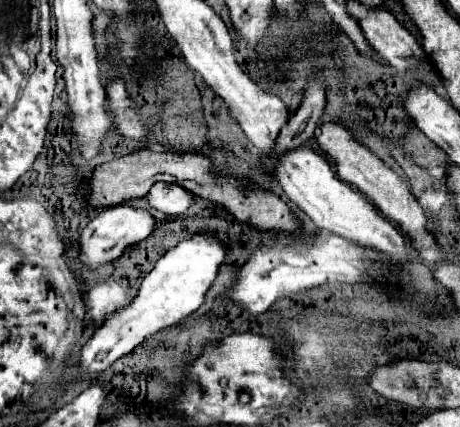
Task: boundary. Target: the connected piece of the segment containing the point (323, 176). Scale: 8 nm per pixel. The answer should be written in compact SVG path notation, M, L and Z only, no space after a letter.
M302 145L300 149L282 155L276 165L276 171L288 199L294 201L316 223L316 227L328 229L354 243L390 253L392 257L406 259L408 245L402 231L396 229L388 219L384 219L360 191L340 181L324 155L318 155L308 145Z

